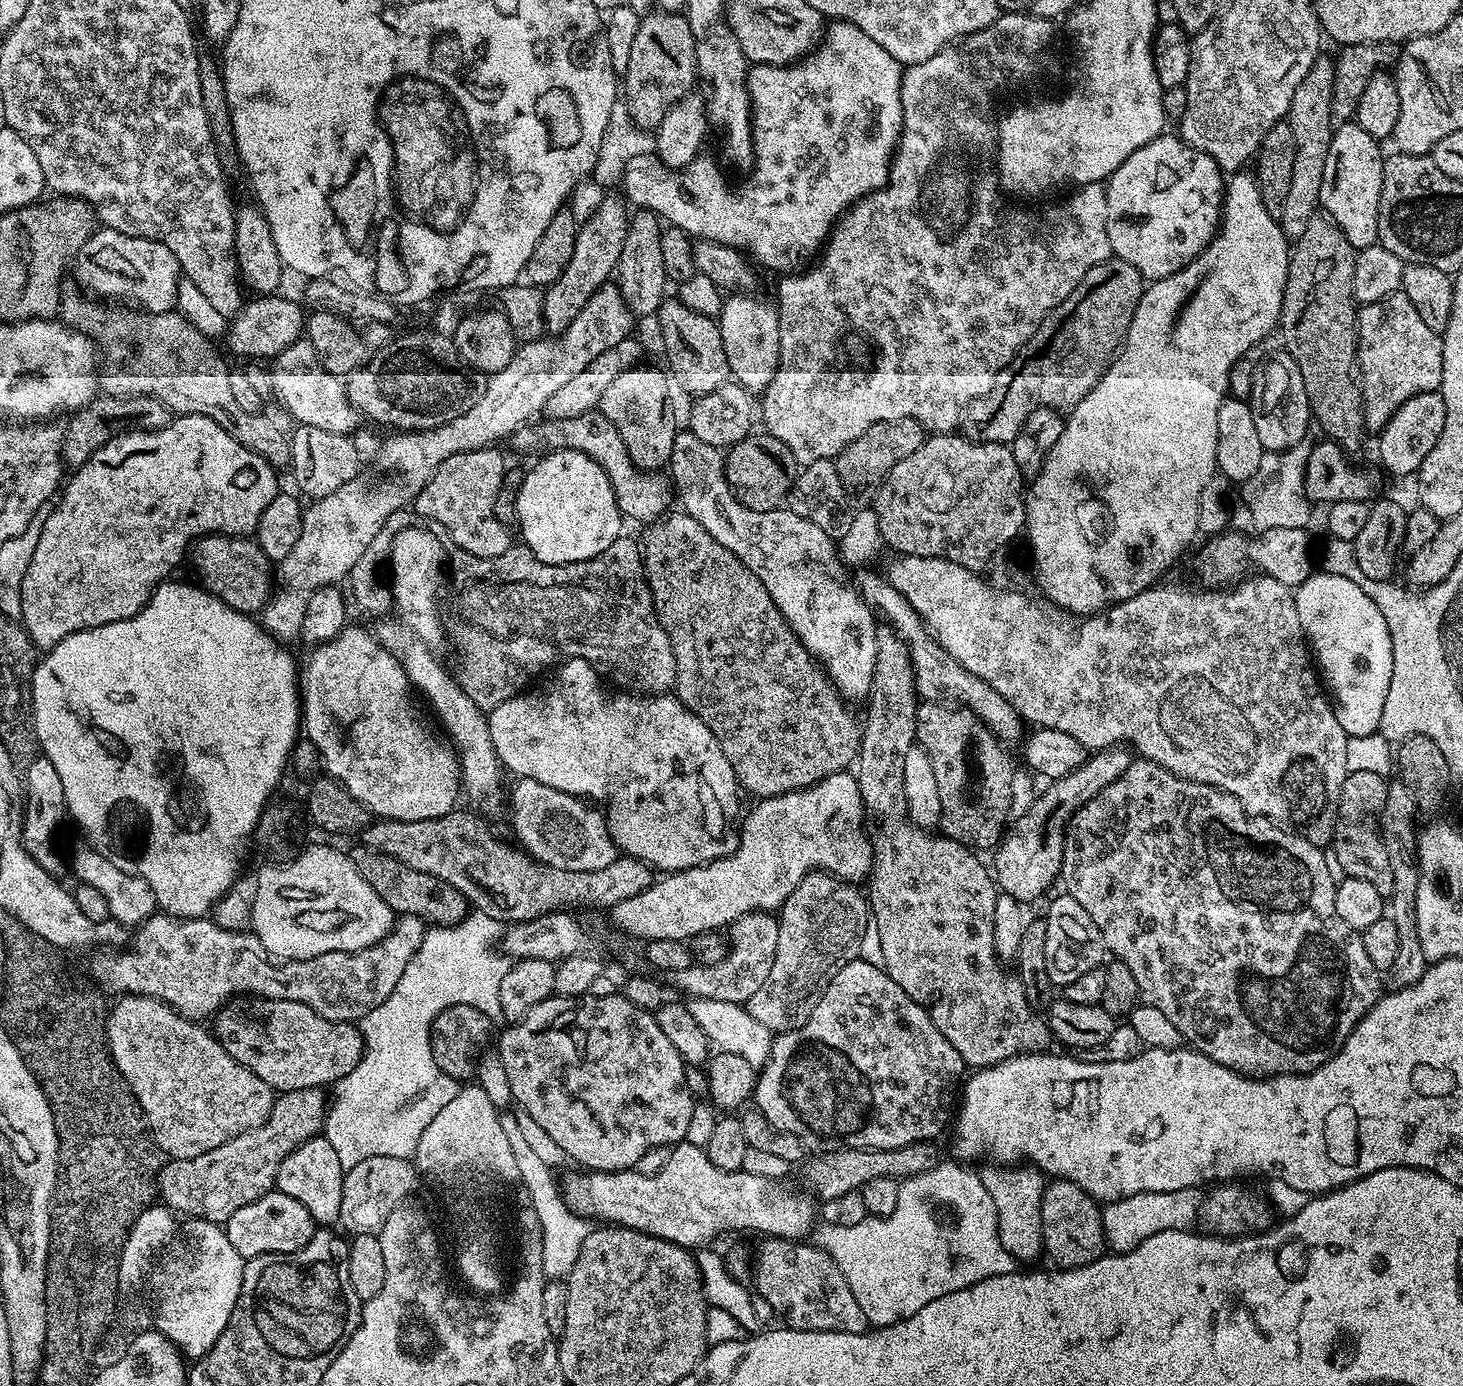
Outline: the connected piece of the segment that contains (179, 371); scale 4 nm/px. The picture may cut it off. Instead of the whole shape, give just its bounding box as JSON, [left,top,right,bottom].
[58,295,292,468]

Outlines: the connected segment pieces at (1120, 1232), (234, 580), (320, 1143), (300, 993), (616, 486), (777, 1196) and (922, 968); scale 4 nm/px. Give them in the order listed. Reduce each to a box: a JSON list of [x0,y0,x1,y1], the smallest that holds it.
[[1102,1188,1201,1253],[189,534,274,614],[274,1136,346,1226],[92,914,426,1022],[514,410,674,522],[559,1142,818,1250],[854,626,1054,1069]]

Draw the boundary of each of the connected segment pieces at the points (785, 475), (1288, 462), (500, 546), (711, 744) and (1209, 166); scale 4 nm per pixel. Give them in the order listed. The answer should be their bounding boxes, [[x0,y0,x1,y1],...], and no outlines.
[[724,432,798,513],[1242,438,1313,532],[414,446,514,558],[487,658,740,874],[1106,134,1225,281]]

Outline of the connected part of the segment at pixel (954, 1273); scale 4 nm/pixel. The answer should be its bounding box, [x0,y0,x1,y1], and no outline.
[815,1159,1017,1328]

